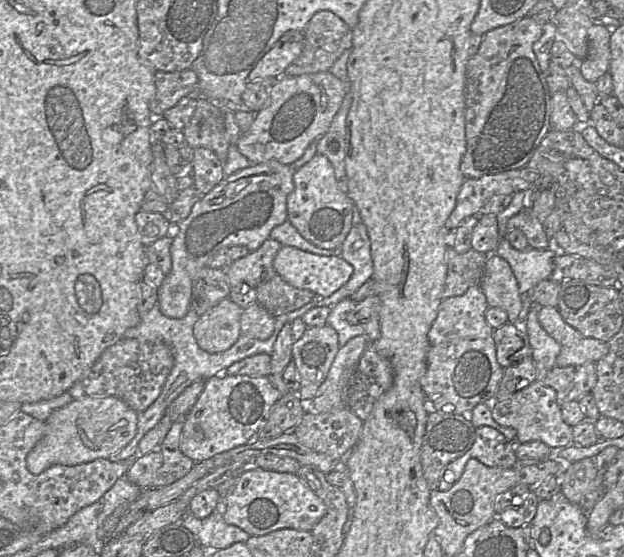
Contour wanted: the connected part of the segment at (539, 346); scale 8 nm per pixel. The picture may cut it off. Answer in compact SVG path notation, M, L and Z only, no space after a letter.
M533 304L526 319L526 333L532 348L532 359L536 368L536 381L552 387L556 391L557 403L560 407L571 401L579 402L585 395L591 393L597 383L596 363L589 362L567 367L557 366L556 358L560 353L561 347L540 325L538 320L539 307Z

